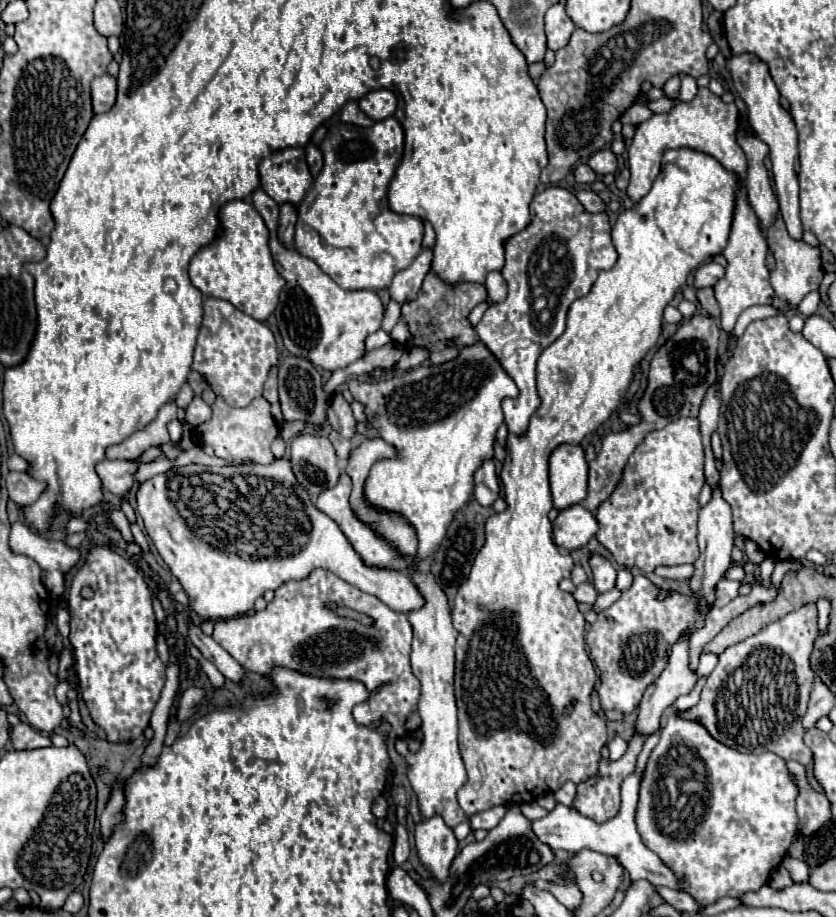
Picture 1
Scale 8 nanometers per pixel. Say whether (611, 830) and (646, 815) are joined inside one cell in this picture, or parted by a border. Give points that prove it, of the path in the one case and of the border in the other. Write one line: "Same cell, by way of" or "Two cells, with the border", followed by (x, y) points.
Two cells, with the border (660, 737), (641, 776), (635, 820), (638, 833), (644, 845), (650, 851), (656, 853), (674, 873), (677, 873), (677, 876), (684, 877), (688, 883)

